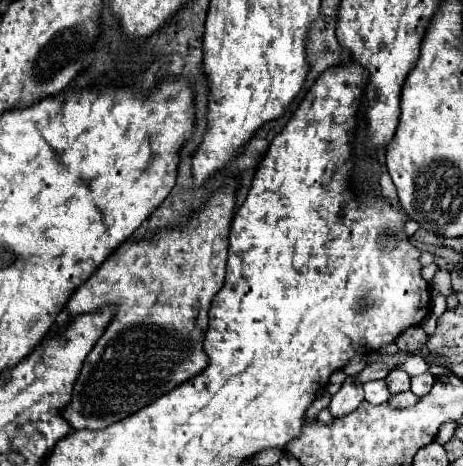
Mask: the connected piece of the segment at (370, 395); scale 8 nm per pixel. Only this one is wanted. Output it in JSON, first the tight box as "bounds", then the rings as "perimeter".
{"bounds":[363,381,391,405],"perimeter":[[[369,381],[363,385],[363,389],[365,389],[365,401],[369,401],[373,405],[381,405],[381,403],[389,401],[389,397],[391,397],[385,381]]]}

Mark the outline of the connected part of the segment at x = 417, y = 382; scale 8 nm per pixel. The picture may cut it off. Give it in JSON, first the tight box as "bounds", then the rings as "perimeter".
{"bounds":[411,373,435,397],"perimeter":[[[423,373],[423,375],[417,375],[417,377],[411,377],[411,391],[417,397],[423,397],[423,395],[429,393],[433,383],[435,383],[435,377],[431,373]]]}

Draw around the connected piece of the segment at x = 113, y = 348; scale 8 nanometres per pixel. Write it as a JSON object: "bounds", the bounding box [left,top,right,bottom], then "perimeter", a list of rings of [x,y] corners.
{"bounds":[63,179,239,429],"perimeter":[[[229,179],[225,187],[215,191],[185,225],[179,225],[177,229],[163,229],[147,239],[121,243],[117,251],[109,255],[101,267],[71,295],[67,303],[69,317],[91,313],[91,307],[117,305],[117,315],[85,359],[83,371],[75,383],[73,401],[63,409],[63,417],[73,429],[105,429],[111,423],[117,423],[141,407],[153,403],[151,397],[157,399],[167,391],[173,391],[177,385],[193,379],[207,367],[209,357],[203,351],[207,313],[211,299],[223,287],[225,279],[229,229],[237,203],[237,185],[239,183],[235,179]]]}

